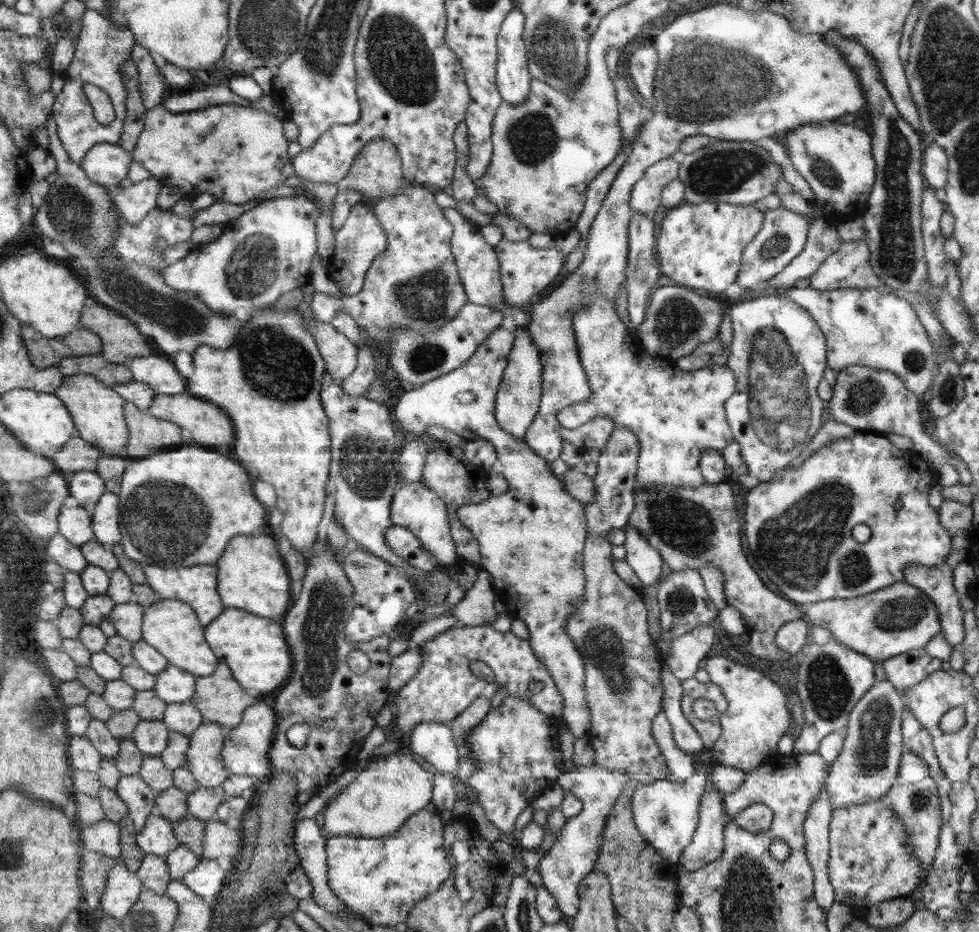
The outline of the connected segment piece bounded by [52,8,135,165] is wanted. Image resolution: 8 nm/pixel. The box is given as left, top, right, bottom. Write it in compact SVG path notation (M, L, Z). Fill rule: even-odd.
M86 9L81 18L81 33L75 42L76 57L63 72L64 85L62 92L55 97L54 122L58 128L58 138L70 158L78 165L92 146L99 143L117 144L123 132L126 119L127 88L124 84L122 72L123 62L131 58L135 45L132 31L123 24L115 24L98 11ZM84 84L95 84L111 98L114 110L114 121L106 126L99 126L94 118L92 106L83 91Z

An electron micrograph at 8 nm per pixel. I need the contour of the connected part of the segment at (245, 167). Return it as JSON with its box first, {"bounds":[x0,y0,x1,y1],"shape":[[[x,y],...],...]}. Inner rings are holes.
{"bounds":[133,104,289,204],"shape":[[[160,104],[146,111],[144,121],[144,130],[133,150],[133,160],[150,171],[160,185],[181,190],[184,198],[193,199],[208,193],[222,202],[244,204],[266,190],[281,186],[289,174],[289,142],[284,136],[284,121],[264,110],[239,104],[215,104],[190,112],[172,113]]]}

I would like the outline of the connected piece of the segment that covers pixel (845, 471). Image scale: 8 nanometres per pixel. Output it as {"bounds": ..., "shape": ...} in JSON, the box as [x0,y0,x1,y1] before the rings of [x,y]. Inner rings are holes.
{"bounds":[744,431,952,607],"shape":[[[856,431],[852,436],[838,438],[814,451],[803,463],[793,471],[782,471],[770,481],[762,481],[754,488],[751,488],[744,500],[746,500],[746,510],[744,510],[744,534],[748,540],[751,555],[758,562],[758,566],[766,572],[766,576],[778,589],[784,593],[786,599],[799,607],[816,603],[822,600],[848,599],[860,597],[868,593],[887,588],[891,584],[905,580],[905,568],[912,564],[922,566],[938,566],[946,561],[946,557],[952,550],[952,535],[950,530],[944,528],[938,519],[938,510],[931,507],[929,503],[929,490],[937,484],[938,476],[935,479],[936,469],[912,449],[898,449],[894,447],[890,440],[882,434],[872,432]],[[856,524],[866,524],[871,528],[871,538],[865,544],[858,543],[852,537],[852,528]]]}

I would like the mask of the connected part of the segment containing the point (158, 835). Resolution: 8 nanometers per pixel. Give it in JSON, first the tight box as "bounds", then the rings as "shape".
{"bounds":[136,813,181,857],"shape":[[[157,813],[148,815],[144,828],[137,832],[136,842],[145,854],[164,857],[181,844],[173,833],[171,824]]]}

